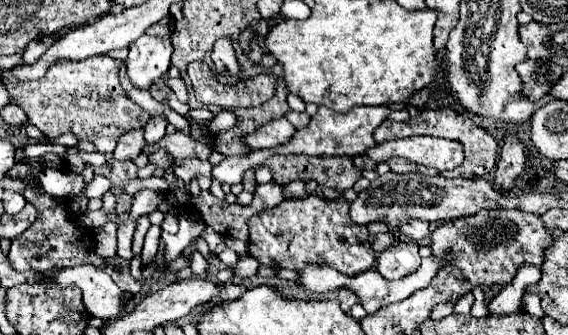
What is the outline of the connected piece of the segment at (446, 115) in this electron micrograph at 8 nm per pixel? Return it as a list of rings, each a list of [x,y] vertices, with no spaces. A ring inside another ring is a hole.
[[[446,107],[446,109],[440,109],[440,111],[424,109],[424,111],[420,111],[418,117],[412,117],[412,119],[408,119],[408,121],[390,121],[390,119],[386,119],[382,125],[376,127],[376,131],[374,131],[374,141],[376,141],[376,143],[382,143],[382,141],[388,141],[388,139],[408,138],[419,135],[456,139],[456,141],[464,143],[464,162],[454,170],[439,173],[431,168],[425,168],[424,165],[404,161],[404,158],[388,159],[386,163],[388,163],[390,171],[394,171],[394,173],[418,172],[432,176],[440,175],[446,178],[474,178],[482,177],[482,175],[490,173],[490,171],[494,169],[494,165],[496,165],[496,147],[498,147],[498,145],[496,145],[494,137],[488,135],[484,129],[480,129],[480,127],[468,117],[468,113],[466,113],[464,109],[458,109],[458,107]]]

